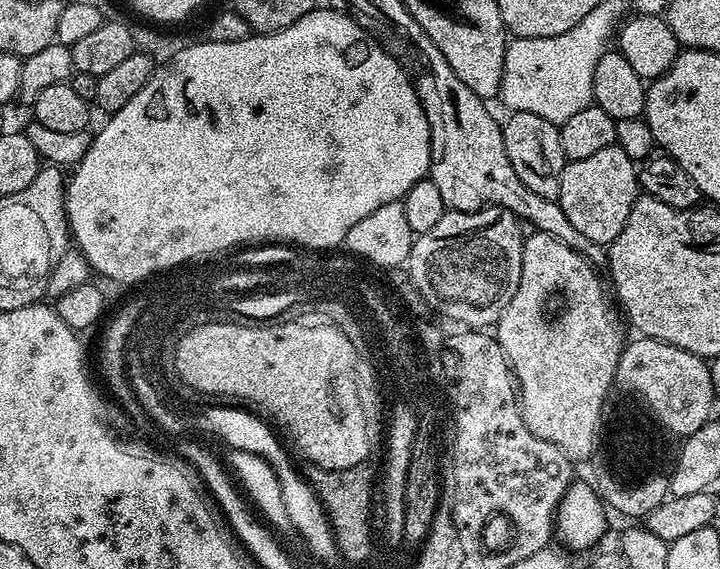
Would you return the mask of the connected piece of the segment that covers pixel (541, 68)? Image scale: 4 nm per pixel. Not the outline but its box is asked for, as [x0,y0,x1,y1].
[499,22,614,126]

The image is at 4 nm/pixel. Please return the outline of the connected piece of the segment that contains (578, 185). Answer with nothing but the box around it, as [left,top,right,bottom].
[559,143,641,246]

